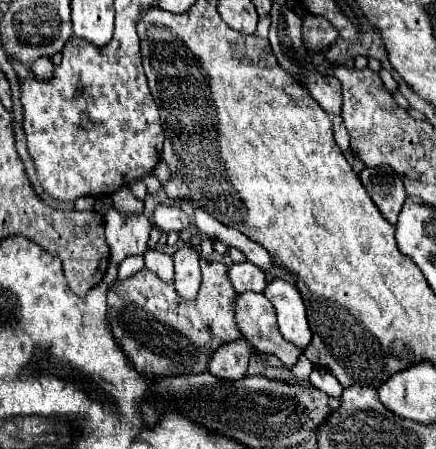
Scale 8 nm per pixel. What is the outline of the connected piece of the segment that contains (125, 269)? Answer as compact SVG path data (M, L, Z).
M138 255L138 257L126 257L126 261L122 261L122 265L118 267L118 277L116 277L116 283L118 281L124 281L128 277L132 277L136 271L140 271L144 267L144 259Z

